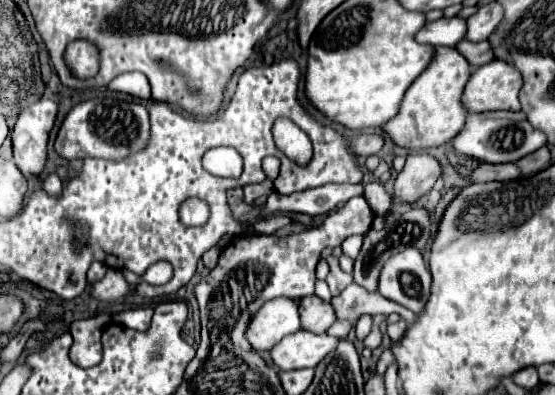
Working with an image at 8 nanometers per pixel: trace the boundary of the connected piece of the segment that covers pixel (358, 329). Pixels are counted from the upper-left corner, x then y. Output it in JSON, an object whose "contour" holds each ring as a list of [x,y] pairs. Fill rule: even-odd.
{"contour":[[[363,314],[357,324],[355,324],[355,334],[359,340],[365,340],[365,336],[371,332],[371,326],[373,326],[373,316],[369,314]]]}

